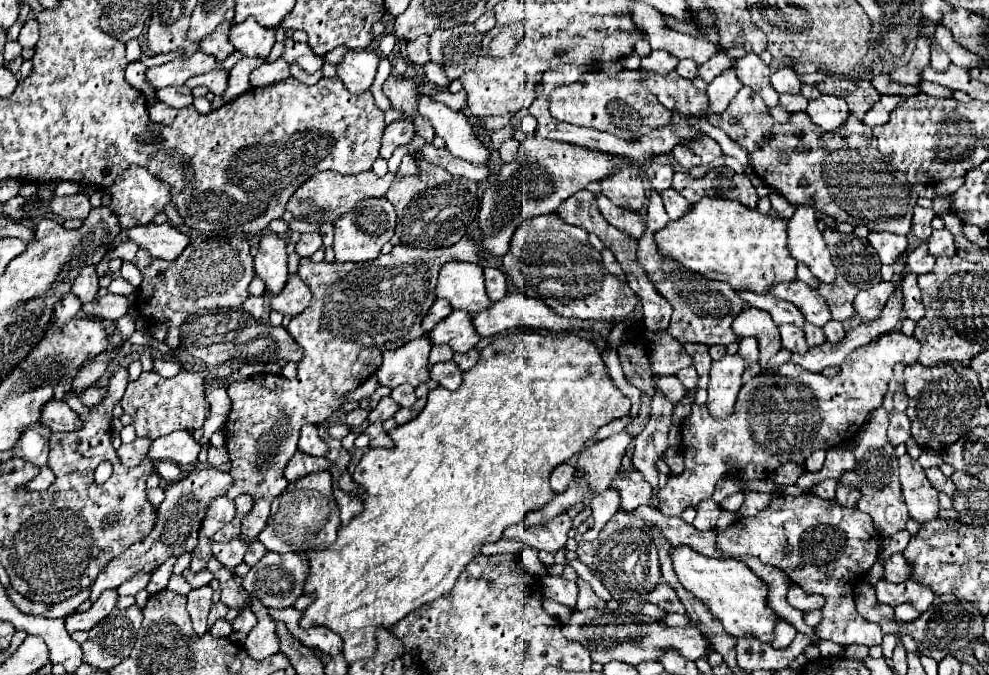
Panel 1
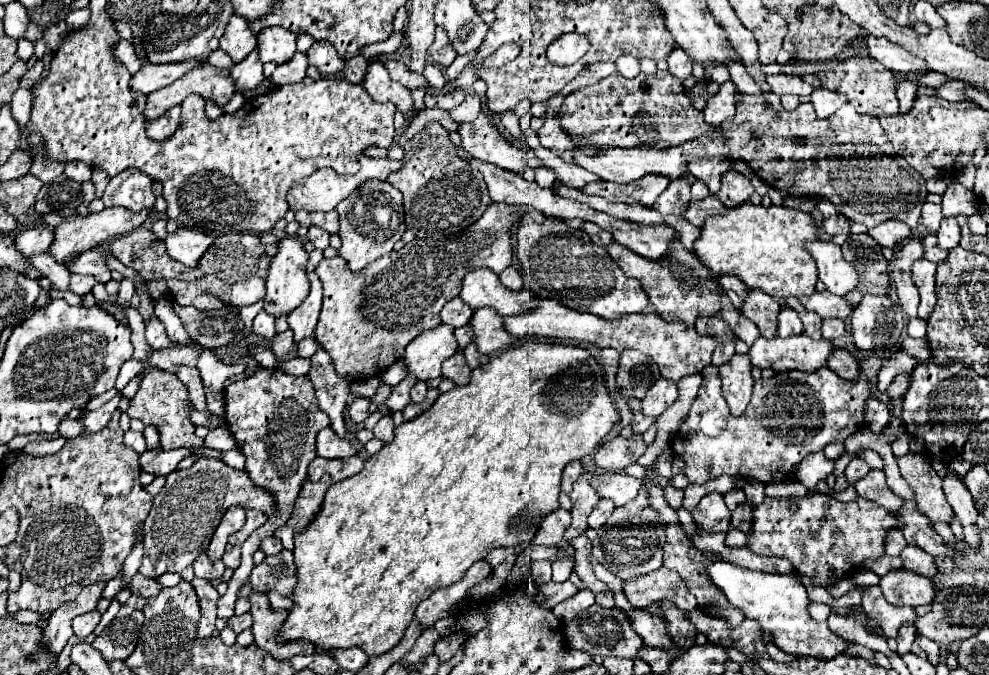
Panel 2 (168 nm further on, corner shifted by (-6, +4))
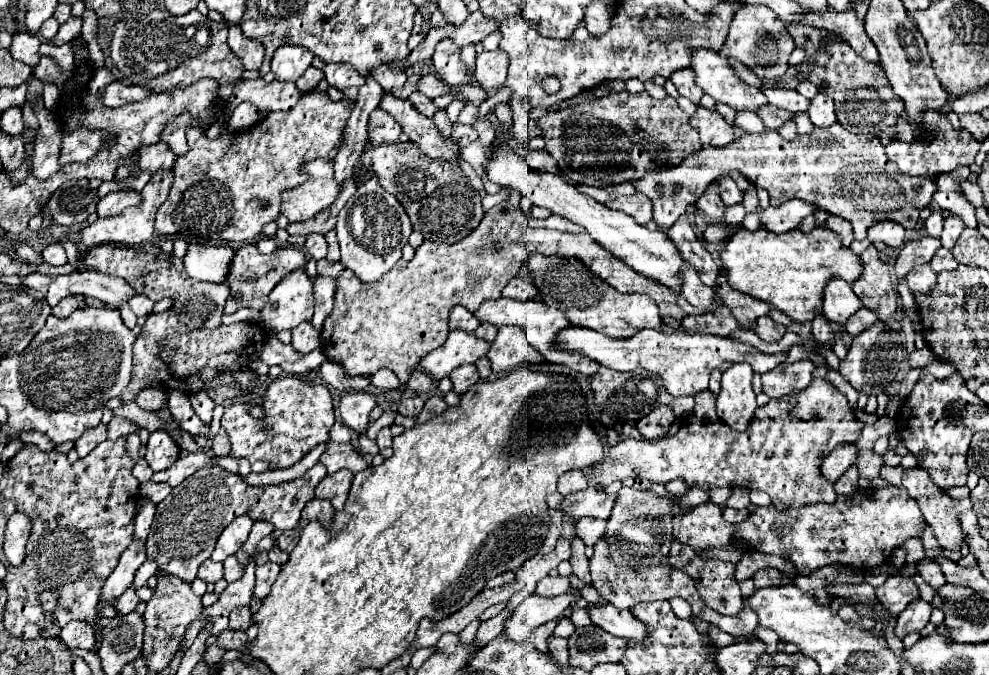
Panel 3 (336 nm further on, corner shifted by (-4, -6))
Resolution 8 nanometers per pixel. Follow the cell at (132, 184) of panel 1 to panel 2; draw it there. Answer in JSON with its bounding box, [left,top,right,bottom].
[102,168,154,212]

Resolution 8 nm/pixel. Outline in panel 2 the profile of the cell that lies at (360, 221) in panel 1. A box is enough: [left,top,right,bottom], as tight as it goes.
[338,180,404,270]

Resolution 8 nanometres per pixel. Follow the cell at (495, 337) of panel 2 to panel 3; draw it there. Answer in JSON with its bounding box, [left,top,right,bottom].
[488,326,544,374]

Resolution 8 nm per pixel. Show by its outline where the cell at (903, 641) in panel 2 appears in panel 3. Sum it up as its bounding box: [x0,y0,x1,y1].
[896,598,932,638]

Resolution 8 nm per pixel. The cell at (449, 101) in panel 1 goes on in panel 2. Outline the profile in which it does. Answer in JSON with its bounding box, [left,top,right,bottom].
[424,90,466,110]

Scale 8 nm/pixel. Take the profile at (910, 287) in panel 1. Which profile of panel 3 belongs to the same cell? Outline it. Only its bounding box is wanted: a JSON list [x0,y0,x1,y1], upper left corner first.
[908,264,936,292]

